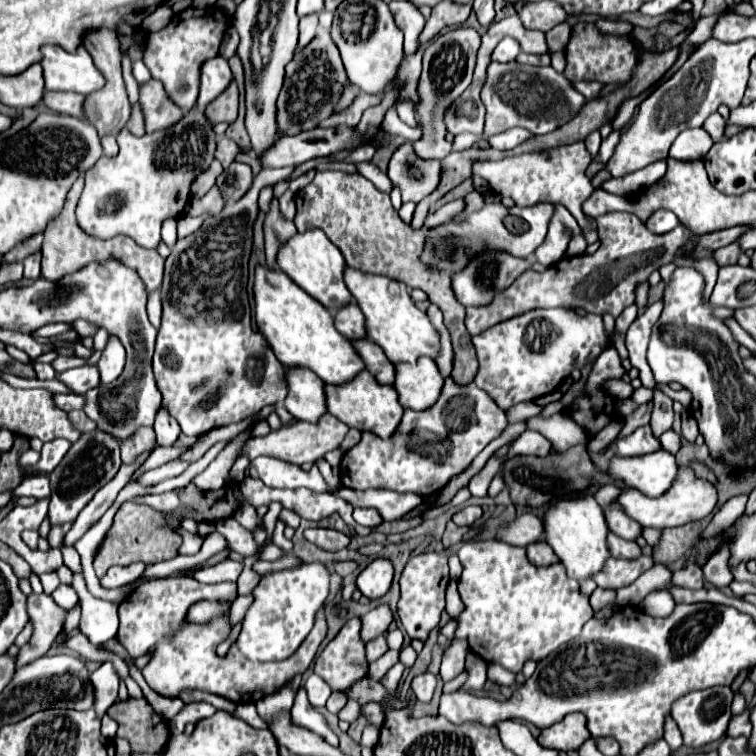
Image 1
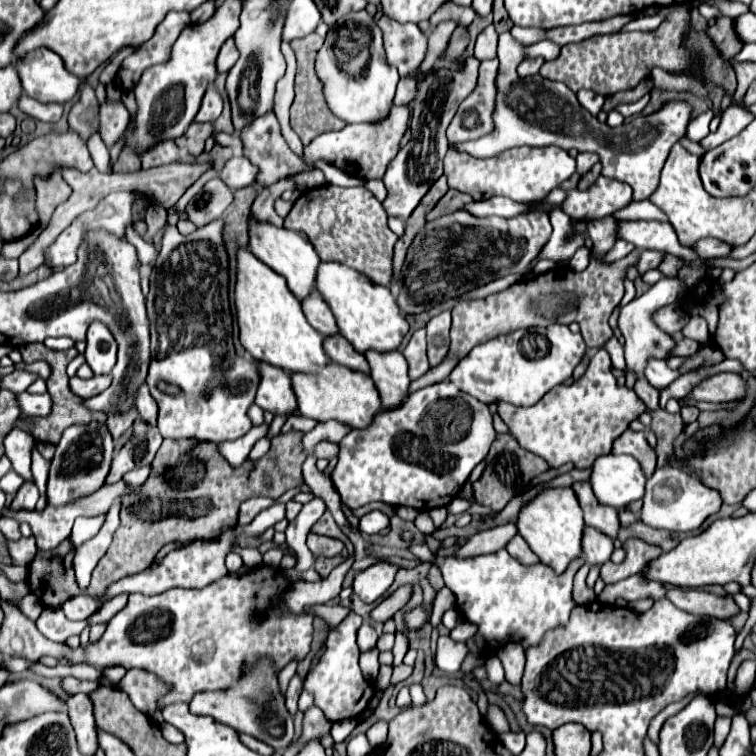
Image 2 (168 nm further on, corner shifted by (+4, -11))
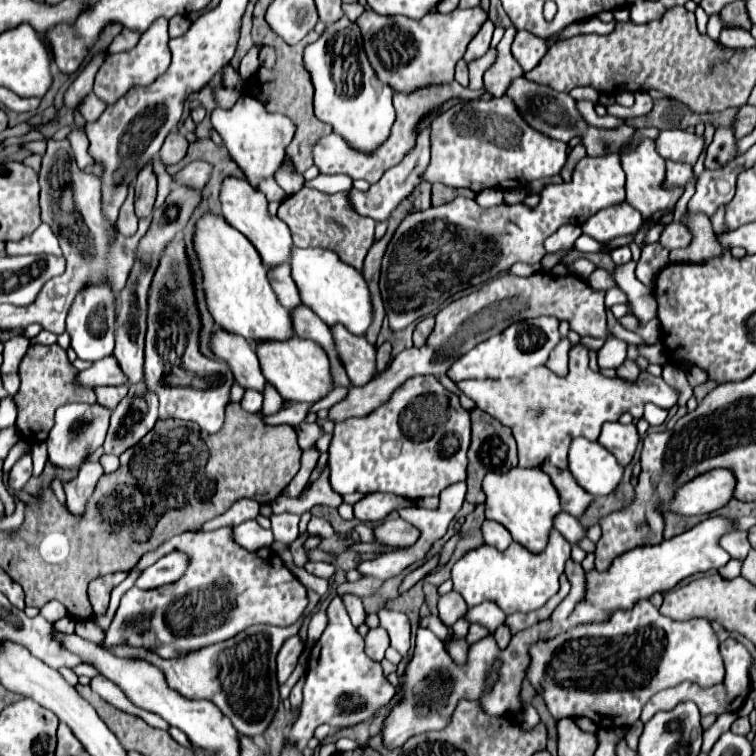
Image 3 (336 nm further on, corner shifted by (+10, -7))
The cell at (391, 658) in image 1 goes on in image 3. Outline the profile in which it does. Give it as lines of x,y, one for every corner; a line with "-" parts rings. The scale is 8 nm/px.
370,629
366,637
366,655
374,661
382,661
384,653
388,649
388,633
384,629

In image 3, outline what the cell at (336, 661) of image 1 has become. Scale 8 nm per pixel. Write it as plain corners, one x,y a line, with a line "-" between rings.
334,597
328,605
328,619
326,631
310,651
302,711
288,735
290,743
296,747
304,747
314,737
318,725
337,723
340,728
346,728
362,723
370,719
382,705
388,705
396,695
396,689
390,683
384,683
380,663
372,661
364,653
364,639
350,623
340,597

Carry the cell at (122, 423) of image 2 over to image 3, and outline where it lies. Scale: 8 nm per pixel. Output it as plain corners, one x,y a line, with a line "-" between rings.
118,385
118,387
96,387
96,397
98,403
102,407
108,409
116,409
116,403
120,403
120,399
124,399
124,395
128,395
128,387
126,385

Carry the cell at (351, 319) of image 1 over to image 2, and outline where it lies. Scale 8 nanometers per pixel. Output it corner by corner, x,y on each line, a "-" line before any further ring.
310,291
310,295
306,299
300,301
302,311
308,319
308,323
322,335
334,335
338,333
338,327
334,325
334,315
330,311
330,307
326,307
324,299
318,295
318,291

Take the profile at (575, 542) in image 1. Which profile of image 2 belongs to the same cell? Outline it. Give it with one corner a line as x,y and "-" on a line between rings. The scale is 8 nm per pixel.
548,487
542,489
534,499
520,507
516,519
518,533
530,545
530,549
538,555
540,563
552,567
558,575
568,567
570,559
582,555
582,509
578,507
578,499
570,487

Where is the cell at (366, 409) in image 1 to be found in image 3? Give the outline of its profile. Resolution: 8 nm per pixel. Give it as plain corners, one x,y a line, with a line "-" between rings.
290,339
290,341
266,341
256,345
256,353
260,359
262,373
270,385
278,389
282,399
294,401
294,403
318,403
322,401
330,391
336,389
334,377
332,377
332,367
326,351
308,341
308,339

